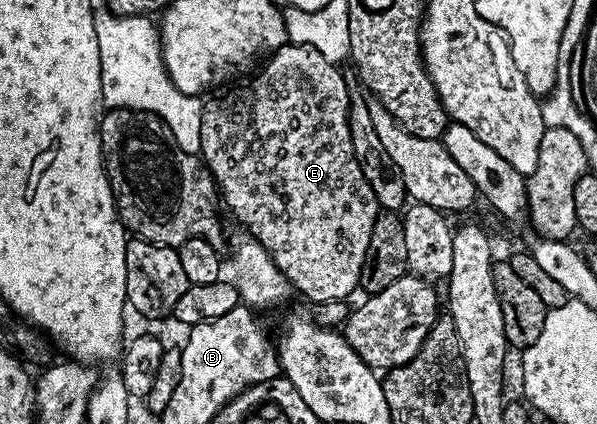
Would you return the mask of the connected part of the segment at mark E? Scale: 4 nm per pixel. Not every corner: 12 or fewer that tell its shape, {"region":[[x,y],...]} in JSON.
{"region":[[304,44],[204,99],[218,195],[296,293],[359,288],[377,198]]}

